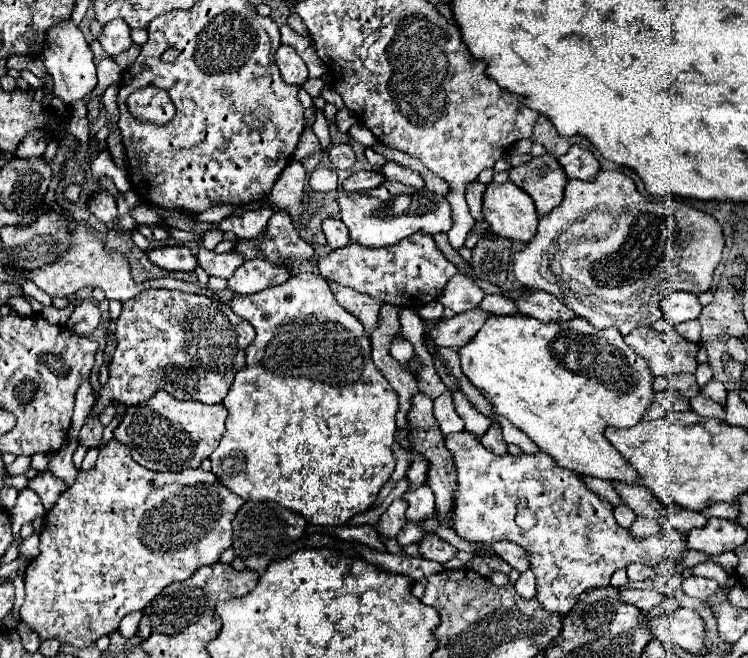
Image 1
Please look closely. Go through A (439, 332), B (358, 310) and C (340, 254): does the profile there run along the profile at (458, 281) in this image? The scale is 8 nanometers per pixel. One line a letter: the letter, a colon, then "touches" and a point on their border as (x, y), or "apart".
A: touches (467, 311)
B: apart
C: touches (446, 284)

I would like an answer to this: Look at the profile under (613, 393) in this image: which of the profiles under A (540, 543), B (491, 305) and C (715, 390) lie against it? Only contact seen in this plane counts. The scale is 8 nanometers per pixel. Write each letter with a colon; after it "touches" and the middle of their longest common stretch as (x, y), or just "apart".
A: touches (558, 464)
B: touches (505, 314)
C: apart

